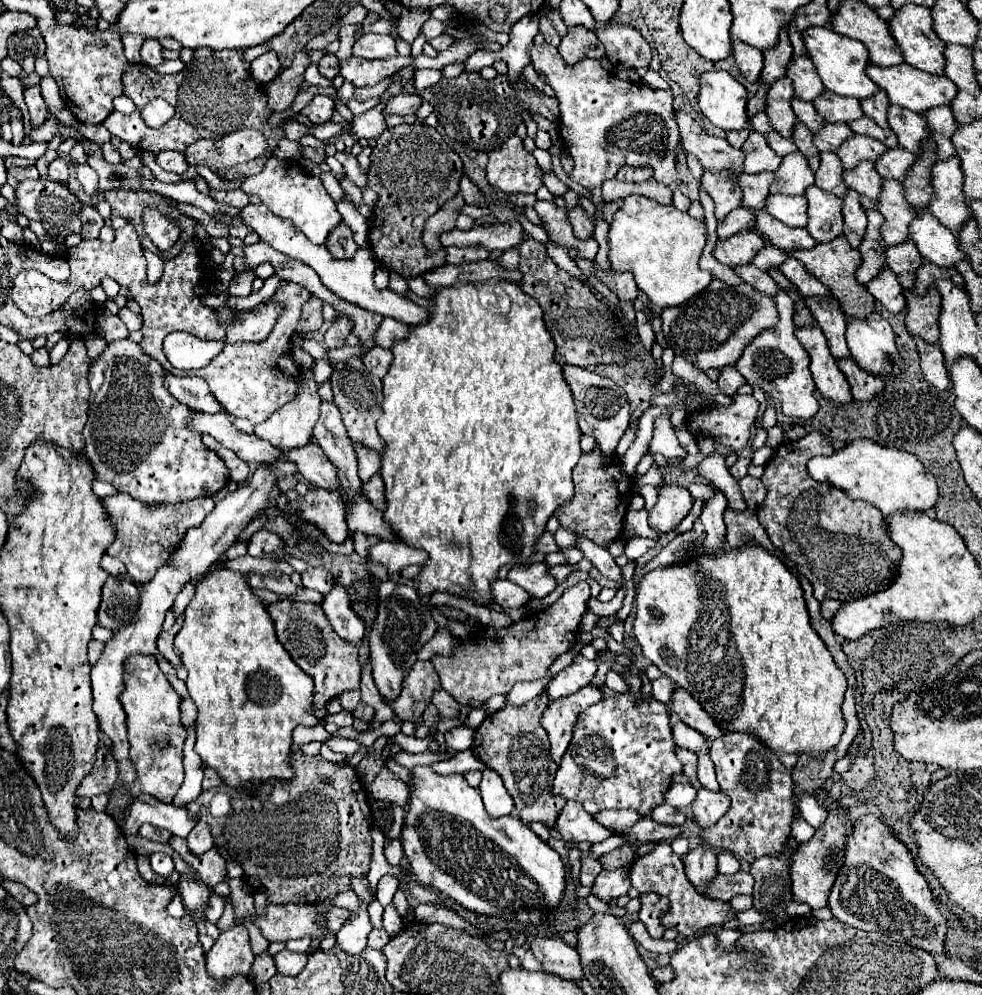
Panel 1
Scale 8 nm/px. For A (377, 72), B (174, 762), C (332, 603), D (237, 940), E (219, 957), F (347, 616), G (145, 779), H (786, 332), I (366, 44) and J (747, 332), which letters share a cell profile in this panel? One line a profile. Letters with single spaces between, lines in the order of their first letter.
A
B G
C F
D E
H
I
J

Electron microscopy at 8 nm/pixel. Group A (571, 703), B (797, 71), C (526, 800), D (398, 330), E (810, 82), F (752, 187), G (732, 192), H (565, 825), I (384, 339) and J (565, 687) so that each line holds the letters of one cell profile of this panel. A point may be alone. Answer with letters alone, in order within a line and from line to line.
A
B E
C
D I
F
G
H
J

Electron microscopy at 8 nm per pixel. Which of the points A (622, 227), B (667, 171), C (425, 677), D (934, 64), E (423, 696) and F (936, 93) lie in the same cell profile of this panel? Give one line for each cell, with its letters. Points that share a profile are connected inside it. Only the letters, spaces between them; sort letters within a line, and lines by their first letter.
A
B
C E
D
F

